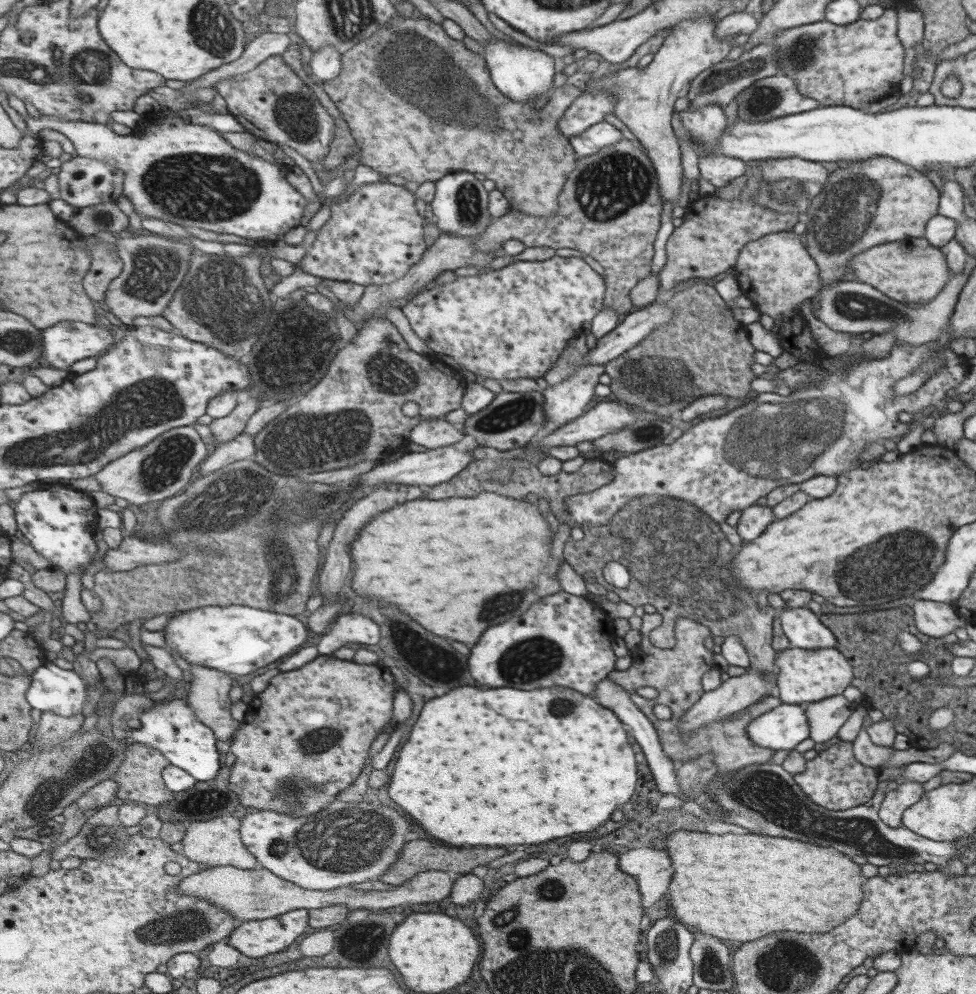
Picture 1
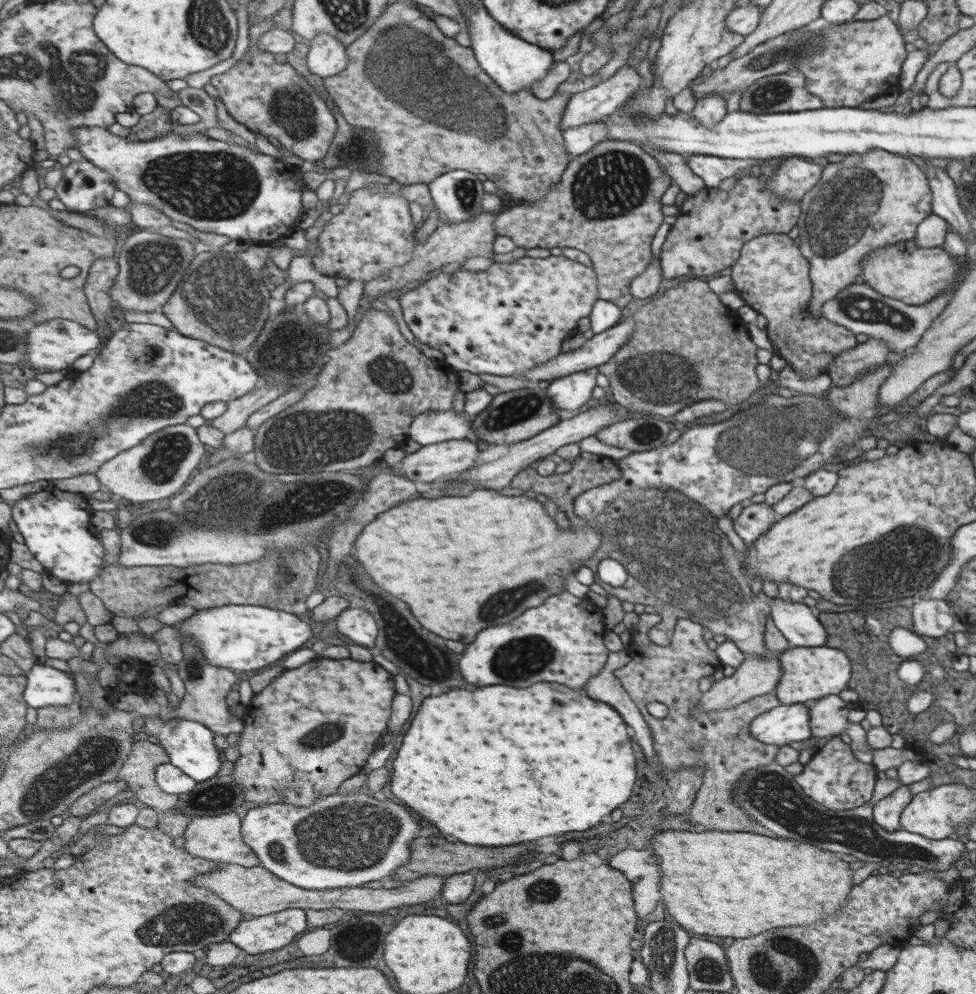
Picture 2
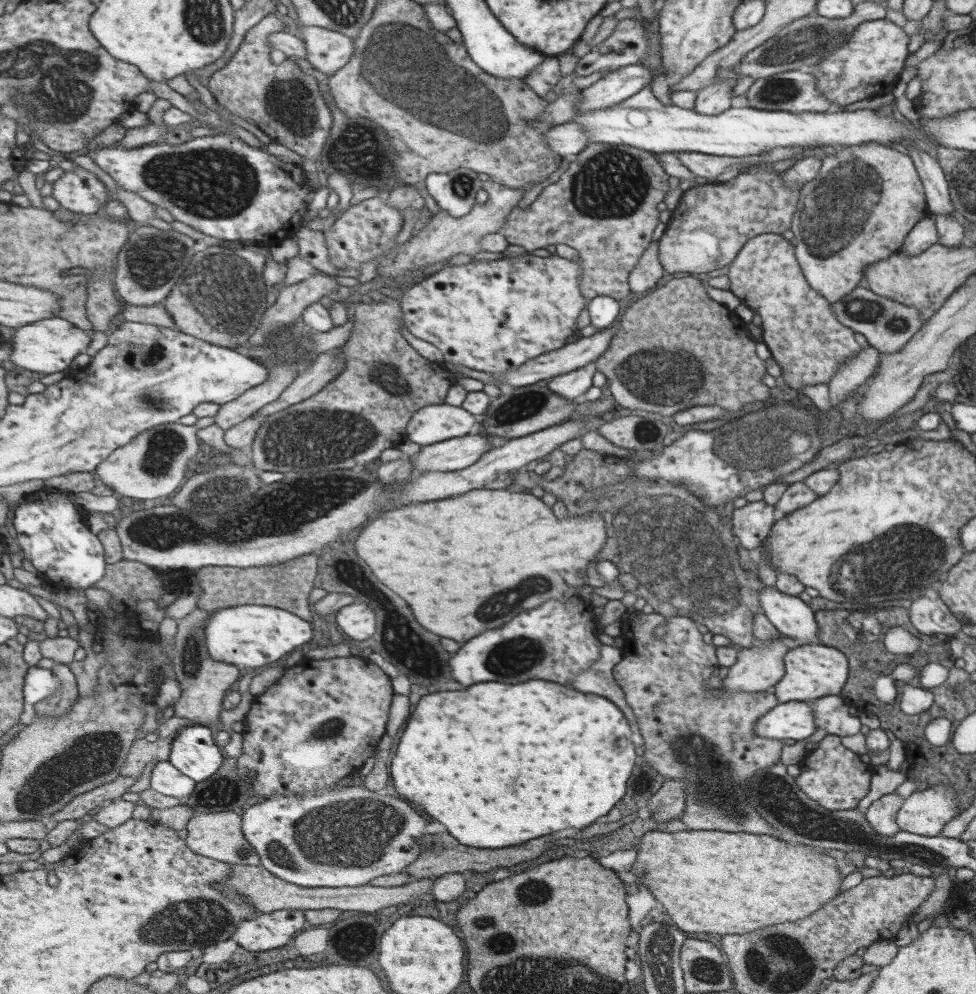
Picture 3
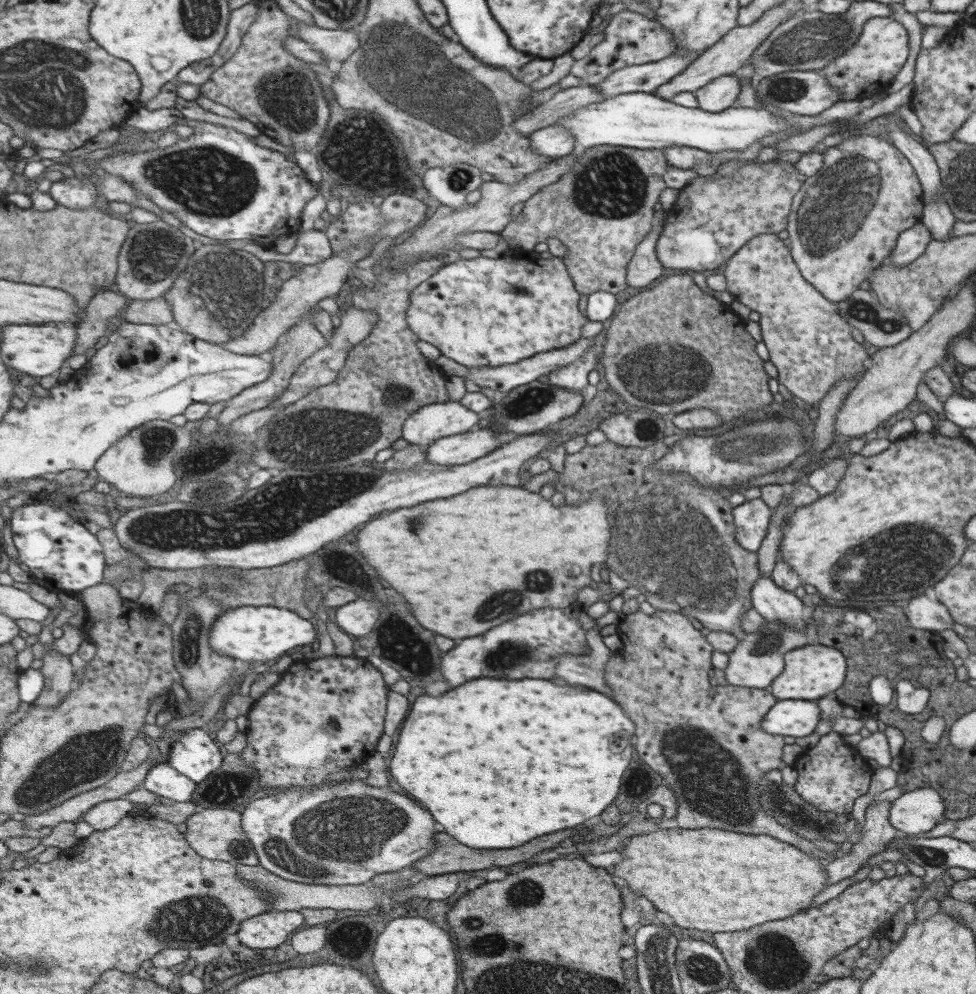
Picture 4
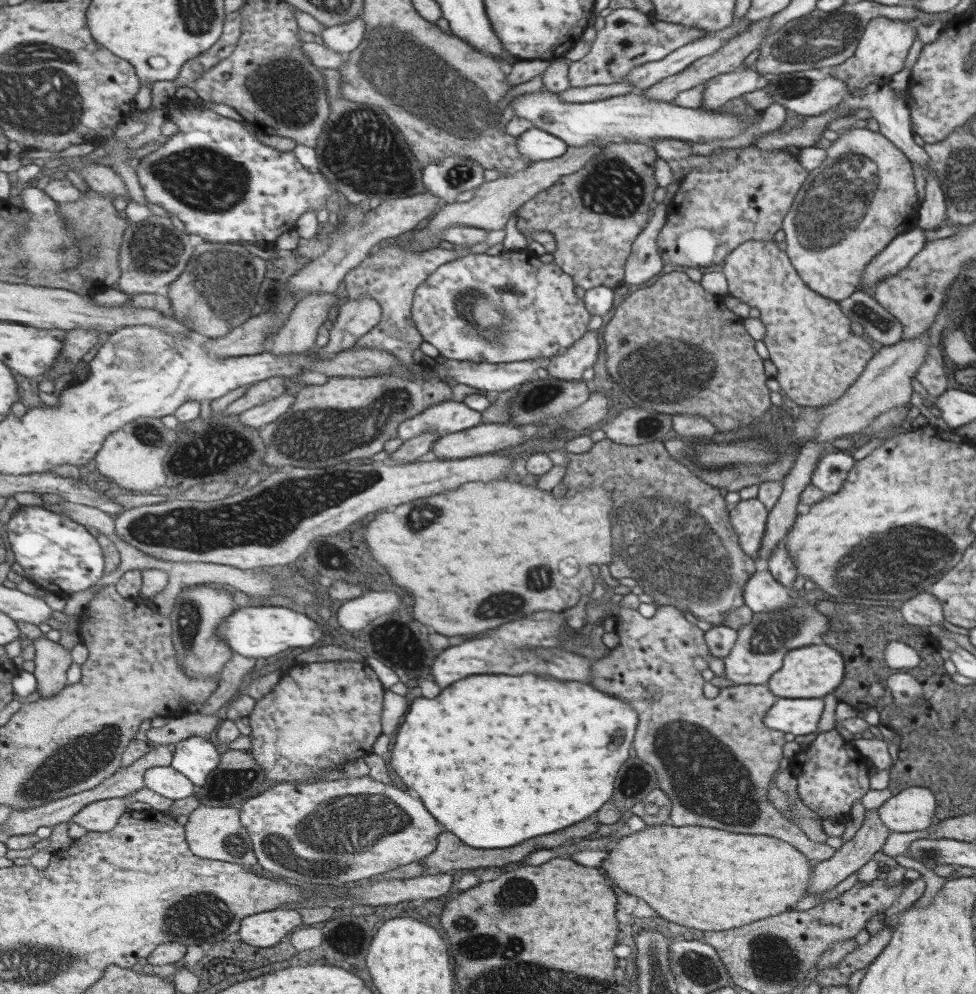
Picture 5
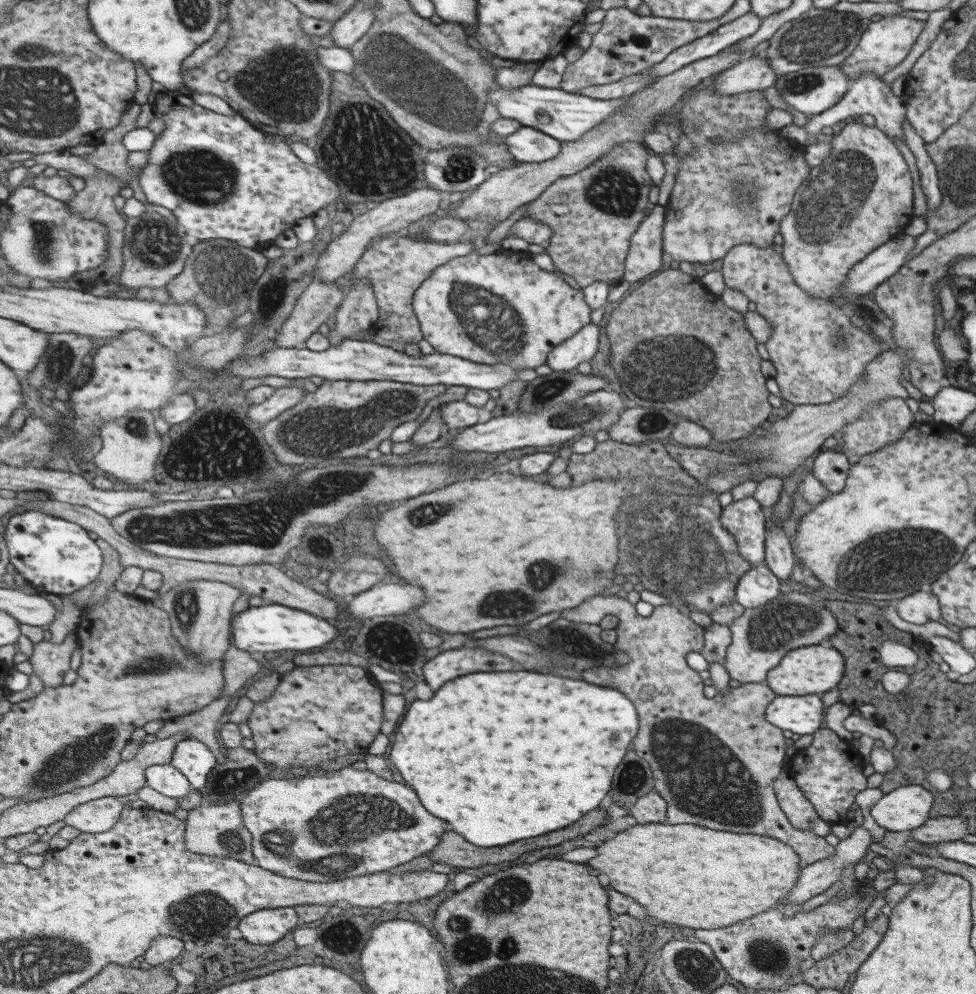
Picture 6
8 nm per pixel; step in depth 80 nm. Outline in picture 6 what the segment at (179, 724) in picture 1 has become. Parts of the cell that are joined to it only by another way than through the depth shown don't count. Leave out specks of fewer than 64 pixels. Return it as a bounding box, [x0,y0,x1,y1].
[170,738,218,790]

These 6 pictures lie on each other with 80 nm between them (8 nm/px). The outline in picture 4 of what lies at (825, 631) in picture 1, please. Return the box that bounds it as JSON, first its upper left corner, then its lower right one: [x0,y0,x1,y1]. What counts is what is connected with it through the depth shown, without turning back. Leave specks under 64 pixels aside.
[751,574,808,628]

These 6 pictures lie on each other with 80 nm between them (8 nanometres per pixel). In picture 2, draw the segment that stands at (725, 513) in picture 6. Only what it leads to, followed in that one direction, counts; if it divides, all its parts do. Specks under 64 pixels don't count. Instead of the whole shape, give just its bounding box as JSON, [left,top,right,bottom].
[732,501,775,547]

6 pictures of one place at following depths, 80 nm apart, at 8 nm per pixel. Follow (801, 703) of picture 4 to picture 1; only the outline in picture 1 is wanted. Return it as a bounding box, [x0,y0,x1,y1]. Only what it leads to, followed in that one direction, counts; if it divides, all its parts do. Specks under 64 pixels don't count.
[746,703,810,751]

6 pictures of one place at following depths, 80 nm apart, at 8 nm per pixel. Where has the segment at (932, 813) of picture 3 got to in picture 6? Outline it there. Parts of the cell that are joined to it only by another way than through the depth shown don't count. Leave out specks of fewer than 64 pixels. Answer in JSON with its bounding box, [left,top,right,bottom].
[870,786,933,831]

